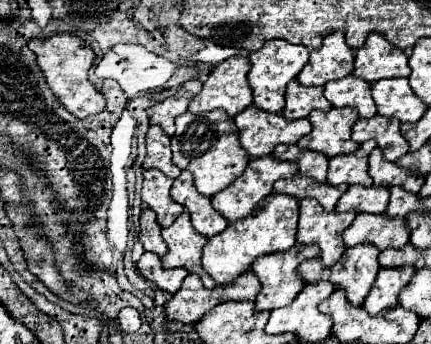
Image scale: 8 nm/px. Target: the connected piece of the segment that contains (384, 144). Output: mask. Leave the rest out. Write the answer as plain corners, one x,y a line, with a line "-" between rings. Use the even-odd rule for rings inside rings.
379,114
373,118
359,118
353,126
353,140
363,144
373,138
383,150
385,160
397,162
403,154
409,152
409,144
401,134
399,124
401,122
397,122
397,118
385,118

